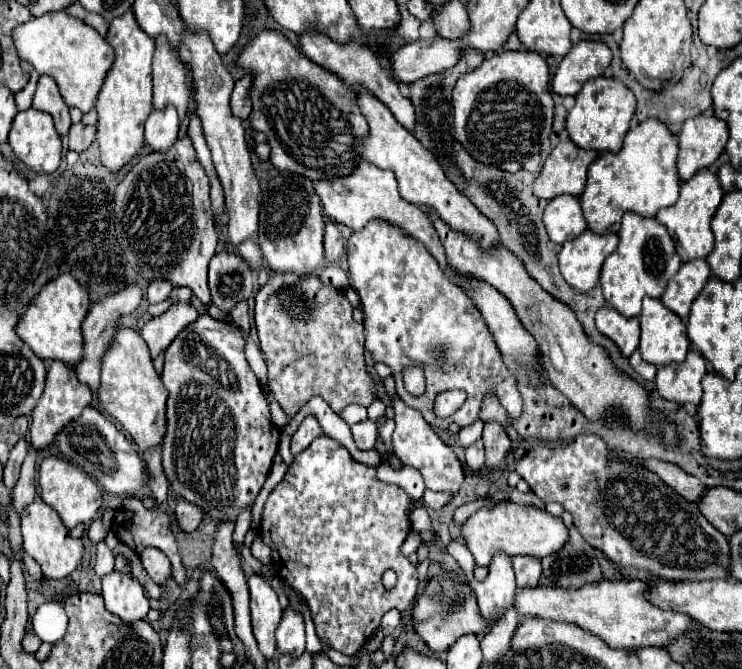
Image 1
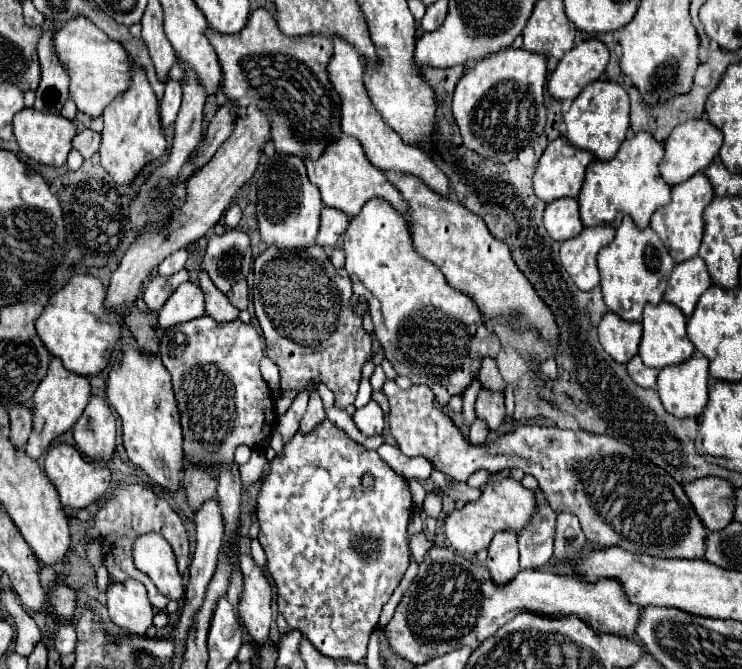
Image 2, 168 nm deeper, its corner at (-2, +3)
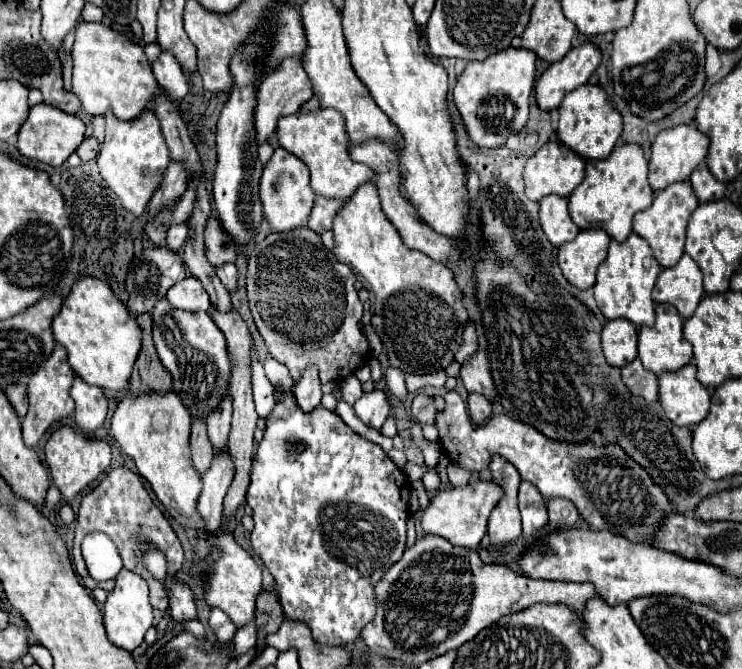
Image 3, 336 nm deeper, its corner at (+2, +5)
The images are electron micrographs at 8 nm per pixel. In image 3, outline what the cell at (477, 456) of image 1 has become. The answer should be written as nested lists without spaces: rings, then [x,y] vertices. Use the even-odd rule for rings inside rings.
[[[470,393],[470,395],[468,395],[468,411],[470,411],[472,421],[484,423],[484,421],[490,419],[490,413],[492,413],[492,401],[486,399],[486,395]]]

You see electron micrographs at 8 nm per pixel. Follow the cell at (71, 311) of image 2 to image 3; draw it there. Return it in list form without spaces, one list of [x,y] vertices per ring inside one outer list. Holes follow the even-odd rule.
[[[96,277],[78,279],[70,295],[64,299],[60,313],[52,321],[52,333],[54,339],[68,349],[68,363],[74,373],[88,385],[114,393],[126,389],[142,347],[142,329],[128,313],[126,305],[116,299],[106,281]]]

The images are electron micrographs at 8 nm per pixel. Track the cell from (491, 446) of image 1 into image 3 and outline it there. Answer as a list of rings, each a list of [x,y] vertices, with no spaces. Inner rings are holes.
[[[482,347],[460,367],[460,379],[466,391],[484,393],[488,399],[494,399],[494,383],[488,367],[488,355]]]

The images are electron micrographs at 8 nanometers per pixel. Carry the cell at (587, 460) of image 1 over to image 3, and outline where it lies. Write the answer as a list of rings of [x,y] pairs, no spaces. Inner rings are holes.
[[[450,391],[446,397],[446,409],[438,413],[436,427],[440,431],[440,445],[452,461],[470,471],[488,469],[490,455],[500,453],[522,475],[522,479],[534,483],[538,491],[548,497],[570,499],[580,511],[582,519],[594,529],[608,529],[610,533],[624,535],[636,543],[648,543],[658,529],[662,517],[672,511],[664,491],[648,477],[648,473],[630,459],[618,445],[596,447],[592,443],[568,445],[552,441],[532,427],[510,419],[508,415],[496,415],[486,423],[474,423],[462,397]]]

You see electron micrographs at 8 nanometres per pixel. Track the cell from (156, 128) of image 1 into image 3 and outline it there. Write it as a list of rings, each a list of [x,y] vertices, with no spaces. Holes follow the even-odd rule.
[[[162,51],[158,55],[158,59],[152,63],[152,69],[154,69],[158,83],[172,95],[172,99],[180,101],[190,91],[188,75],[176,63],[174,55],[168,55],[168,51]]]

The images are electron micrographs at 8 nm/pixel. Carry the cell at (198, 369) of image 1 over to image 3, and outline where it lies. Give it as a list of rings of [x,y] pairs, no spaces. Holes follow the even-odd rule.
[[[164,297],[152,311],[152,333],[156,351],[174,379],[174,393],[184,401],[194,417],[210,413],[226,393],[230,379],[226,339],[212,317],[198,311],[180,311],[172,307]]]

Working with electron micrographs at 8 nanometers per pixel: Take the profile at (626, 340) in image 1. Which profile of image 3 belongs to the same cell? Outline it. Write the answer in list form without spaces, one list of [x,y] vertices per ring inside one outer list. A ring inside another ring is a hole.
[[[614,319],[602,331],[604,357],[614,367],[624,367],[636,359],[636,335],[638,327],[628,319]]]

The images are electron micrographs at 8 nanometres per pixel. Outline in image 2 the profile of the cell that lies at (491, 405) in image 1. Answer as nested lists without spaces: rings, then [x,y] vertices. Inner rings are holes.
[[[486,357],[482,361],[482,367],[478,371],[478,381],[482,383],[484,389],[492,391],[492,393],[504,393],[506,391],[506,381],[500,377],[498,369],[496,369],[496,361]]]

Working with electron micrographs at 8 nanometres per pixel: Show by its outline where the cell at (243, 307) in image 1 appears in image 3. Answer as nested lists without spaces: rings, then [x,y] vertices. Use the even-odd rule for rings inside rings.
[[[224,263],[224,267],[216,267],[218,279],[226,285],[226,289],[236,289],[236,267],[232,263]]]

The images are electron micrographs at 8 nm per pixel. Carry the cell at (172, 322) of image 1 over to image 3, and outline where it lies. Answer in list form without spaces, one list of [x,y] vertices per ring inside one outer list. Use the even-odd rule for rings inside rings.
[[[186,277],[180,283],[172,285],[166,297],[172,307],[186,309],[186,311],[208,311],[210,307],[208,293],[204,291],[204,287],[196,277]]]

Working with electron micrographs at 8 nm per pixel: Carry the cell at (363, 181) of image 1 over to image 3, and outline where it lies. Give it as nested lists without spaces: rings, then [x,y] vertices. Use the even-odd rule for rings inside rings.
[[[320,107],[316,111],[284,115],[278,119],[276,137],[278,137],[280,147],[288,149],[290,153],[300,157],[308,165],[312,189],[316,195],[346,201],[348,195],[352,195],[352,191],[356,191],[362,183],[372,181],[372,177],[374,177],[374,173],[366,165],[350,159],[348,135],[344,133],[344,119],[340,113],[336,113],[332,109]]]

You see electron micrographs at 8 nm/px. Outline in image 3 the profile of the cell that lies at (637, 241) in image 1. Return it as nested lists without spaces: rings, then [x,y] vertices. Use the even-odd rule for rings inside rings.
[[[632,233],[626,241],[610,241],[608,247],[608,257],[606,261],[598,267],[596,283],[594,283],[594,297],[596,303],[606,319],[630,319],[632,323],[640,325],[652,325],[654,323],[654,307],[656,303],[652,301],[652,289],[654,283],[660,275],[662,267],[652,255],[652,247],[648,245],[646,239],[640,235]]]

